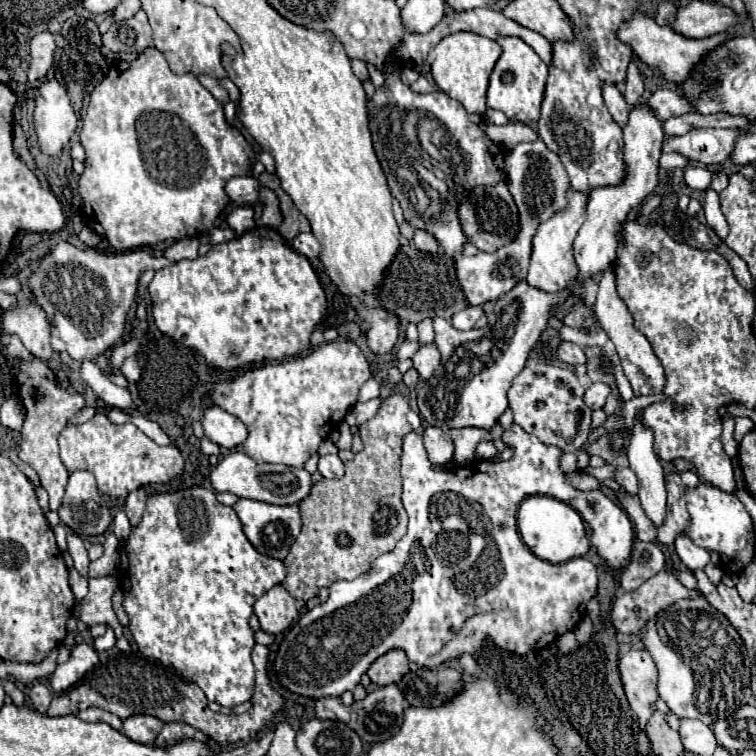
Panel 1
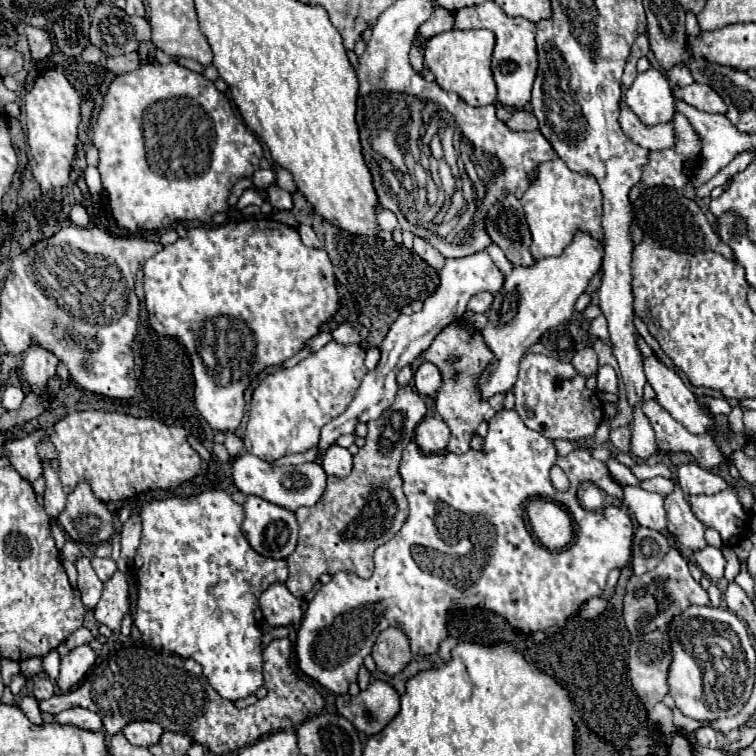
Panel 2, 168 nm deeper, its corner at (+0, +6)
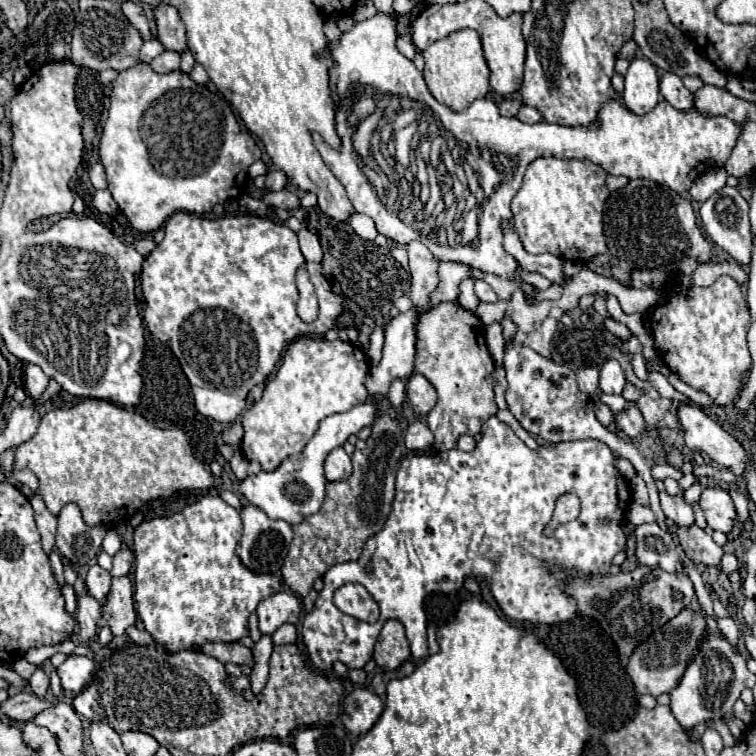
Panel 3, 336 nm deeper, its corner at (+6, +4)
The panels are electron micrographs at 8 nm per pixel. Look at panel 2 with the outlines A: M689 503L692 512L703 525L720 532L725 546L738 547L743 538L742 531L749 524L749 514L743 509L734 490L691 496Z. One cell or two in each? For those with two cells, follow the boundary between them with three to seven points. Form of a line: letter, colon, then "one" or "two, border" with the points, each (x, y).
A: one

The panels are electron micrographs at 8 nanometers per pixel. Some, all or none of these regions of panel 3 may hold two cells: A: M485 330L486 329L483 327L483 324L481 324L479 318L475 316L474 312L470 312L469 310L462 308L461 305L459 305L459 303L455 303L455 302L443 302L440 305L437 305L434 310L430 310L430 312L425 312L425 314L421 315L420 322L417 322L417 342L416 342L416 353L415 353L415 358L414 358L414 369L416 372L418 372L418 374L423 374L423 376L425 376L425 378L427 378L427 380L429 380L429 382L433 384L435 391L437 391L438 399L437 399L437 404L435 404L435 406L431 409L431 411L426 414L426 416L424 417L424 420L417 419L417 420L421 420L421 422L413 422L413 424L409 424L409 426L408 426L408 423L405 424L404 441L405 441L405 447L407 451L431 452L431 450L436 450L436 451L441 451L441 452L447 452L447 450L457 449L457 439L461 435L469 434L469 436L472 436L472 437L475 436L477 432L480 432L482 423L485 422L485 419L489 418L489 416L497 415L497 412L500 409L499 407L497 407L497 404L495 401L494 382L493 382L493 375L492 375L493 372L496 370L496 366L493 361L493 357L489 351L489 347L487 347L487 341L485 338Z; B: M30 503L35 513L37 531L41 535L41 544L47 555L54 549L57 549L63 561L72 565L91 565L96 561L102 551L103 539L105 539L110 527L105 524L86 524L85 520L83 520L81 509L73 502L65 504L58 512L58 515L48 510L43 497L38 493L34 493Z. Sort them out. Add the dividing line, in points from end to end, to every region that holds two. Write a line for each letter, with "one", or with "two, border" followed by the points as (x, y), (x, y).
A: two, border (424, 419), (424, 422), (434, 435), (433, 449)
B: two, border (58, 515), (55, 528), (56, 548)

